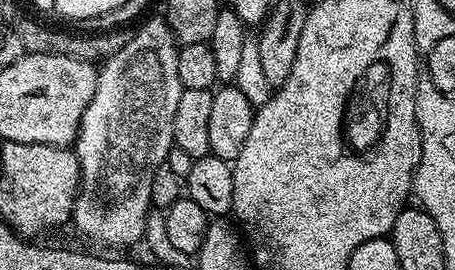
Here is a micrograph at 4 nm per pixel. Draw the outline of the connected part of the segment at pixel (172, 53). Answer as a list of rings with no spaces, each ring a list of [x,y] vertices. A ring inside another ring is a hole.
[[[163,17],[147,19],[135,28],[136,35],[134,31],[128,44],[99,68],[94,97],[86,113],[82,113],[74,142],[80,166],[80,192],[76,194],[71,222],[76,223],[77,229],[96,249],[104,249],[100,247],[108,247],[111,243],[139,244],[143,240],[144,221],[152,207],[152,174],[165,166],[174,145],[174,112],[178,109],[178,97],[185,91],[178,81],[178,44]]]

